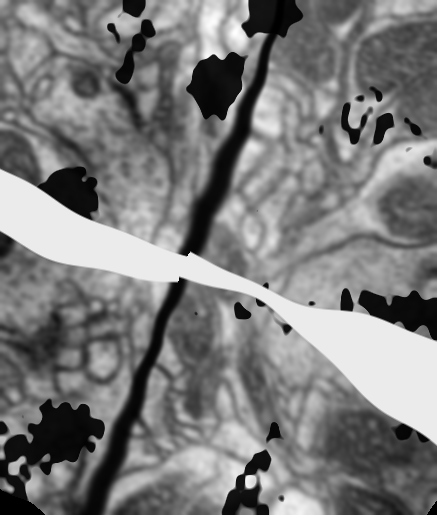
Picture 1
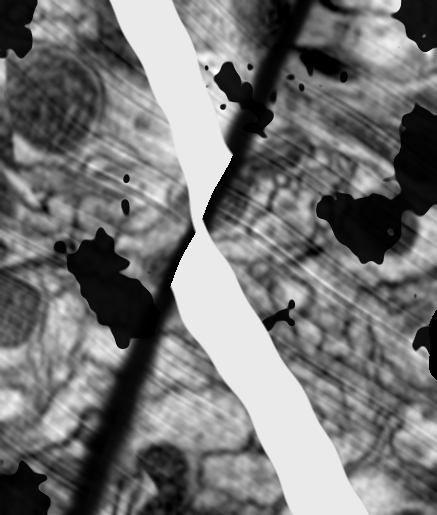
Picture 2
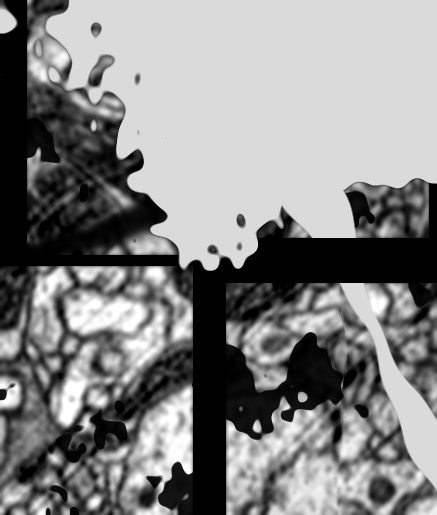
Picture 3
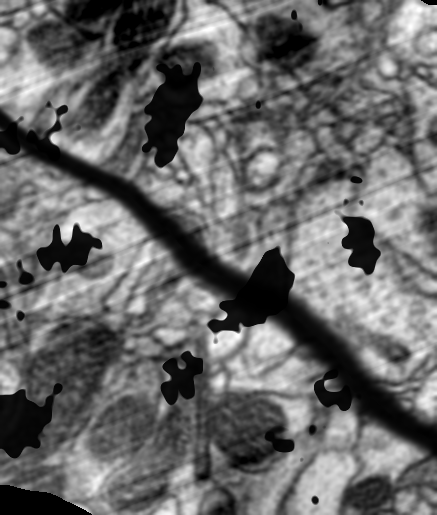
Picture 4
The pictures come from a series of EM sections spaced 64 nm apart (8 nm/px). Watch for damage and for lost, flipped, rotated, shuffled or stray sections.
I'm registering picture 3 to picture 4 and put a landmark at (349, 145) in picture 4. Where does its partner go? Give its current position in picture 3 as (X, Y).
(376, 391)

